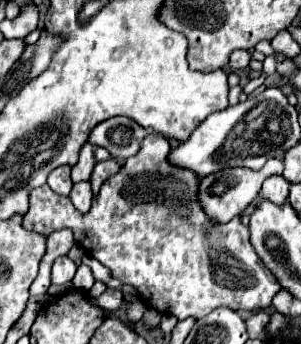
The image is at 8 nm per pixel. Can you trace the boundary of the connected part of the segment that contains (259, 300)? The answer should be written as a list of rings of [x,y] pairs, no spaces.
[[[148,135],[142,141],[140,151],[134,157],[126,159],[124,167],[102,185],[100,193],[92,201],[92,209],[86,215],[76,211],[76,207],[70,203],[70,197],[54,193],[48,185],[34,189],[30,195],[30,209],[24,215],[24,227],[42,235],[50,235],[54,229],[72,229],[76,243],[84,245],[86,251],[92,253],[92,257],[108,267],[114,279],[134,285],[146,305],[152,305],[162,313],[176,315],[178,319],[200,319],[218,307],[230,307],[234,311],[268,309],[282,285],[278,283],[278,279],[274,279],[274,273],[270,273],[270,269],[258,259],[250,243],[248,227],[242,225],[240,217],[224,225],[212,223],[200,209],[196,199],[198,177],[194,177],[186,169],[172,167],[166,161],[168,153],[170,143],[164,137]]]

